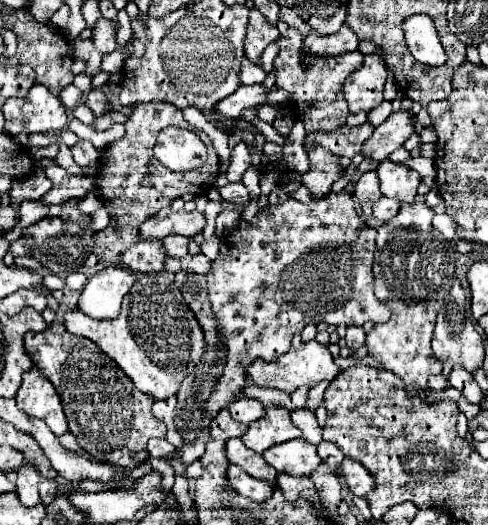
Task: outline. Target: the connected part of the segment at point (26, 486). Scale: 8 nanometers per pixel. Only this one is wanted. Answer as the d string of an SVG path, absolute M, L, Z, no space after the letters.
M21 465L17 469L17 495L19 495L19 501L27 507L33 507L35 503L39 503L39 491L37 491L37 485L41 481L37 469L33 465Z

